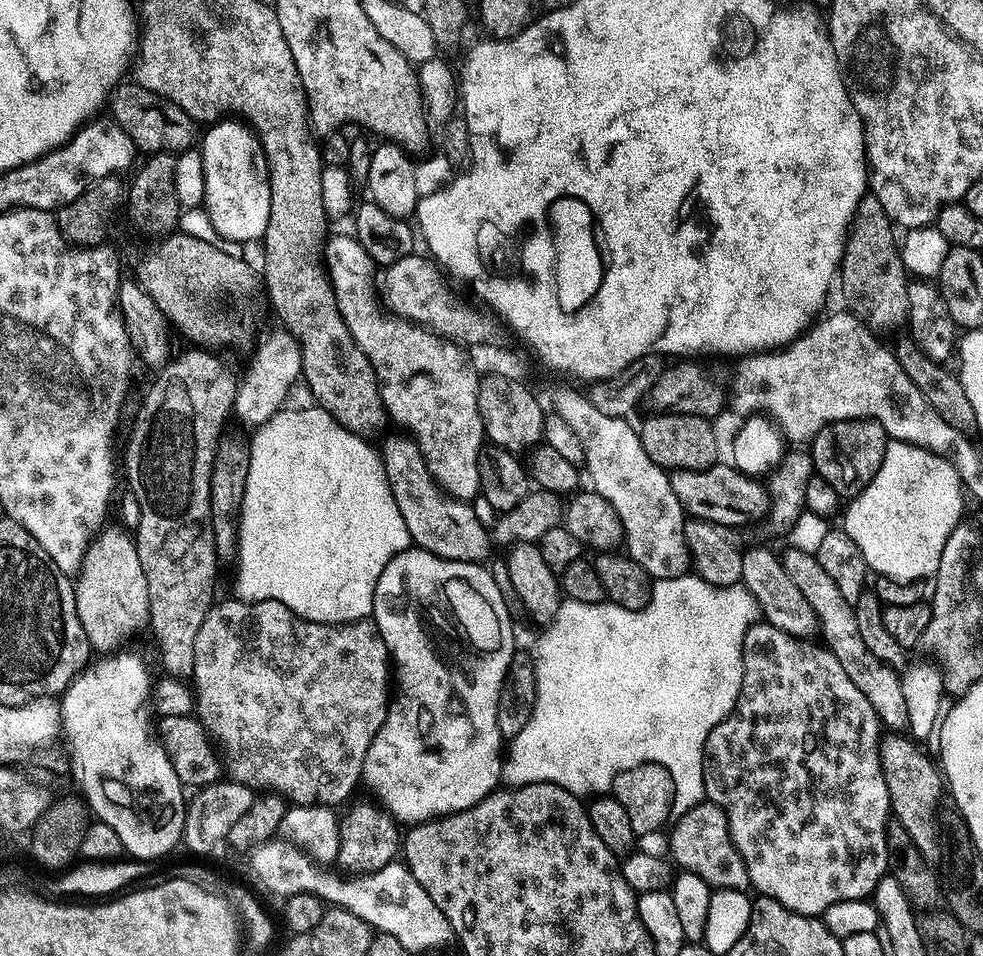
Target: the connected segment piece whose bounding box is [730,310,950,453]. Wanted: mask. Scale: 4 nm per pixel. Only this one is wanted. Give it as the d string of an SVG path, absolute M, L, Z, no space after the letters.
M847 310L840 312L832 312L828 317L817 319L812 327L808 329L804 335L795 340L783 350L773 350L771 352L758 352L750 356L741 356L735 361L736 369L732 372L732 396L730 392L730 408L736 412L741 412L742 417L748 418L753 414L759 414L761 417L767 418L778 429L780 435L785 441L804 440L811 442L814 437L823 430L826 425L833 424L839 420L876 420L884 427L884 433L889 438L901 440L907 444L913 444L919 448L925 448L934 453L944 450L948 444L948 436L950 437L950 429L947 422L942 418L942 414L938 414L938 410L934 410L934 406L930 402L926 402L926 394L922 394L922 390L918 390L918 386L914 386L914 382L910 382L910 378L906 378L906 370L902 370L902 366L898 362L895 351L891 347L883 348L882 345L876 344L877 337L868 325L854 317Z

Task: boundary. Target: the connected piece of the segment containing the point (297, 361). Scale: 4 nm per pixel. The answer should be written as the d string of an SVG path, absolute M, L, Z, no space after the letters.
M277 326L257 350L245 380L237 385L236 401L233 411L236 418L259 426L271 418L285 405L285 400L292 384L303 375L302 352L300 342L284 326Z

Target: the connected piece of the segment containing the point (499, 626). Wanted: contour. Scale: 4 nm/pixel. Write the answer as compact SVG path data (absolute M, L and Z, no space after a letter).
M409 546L405 552L399 552L390 561L386 570L382 570L382 578L378 578L378 586L374 590L371 619L375 620L382 634L382 642L386 642L386 650L394 665L394 695L391 697L388 713L378 734L374 734L374 742L370 742L370 750L366 750L363 787L368 787L377 796L375 799L379 807L404 826L422 824L425 820L449 816L482 802L482 798L497 791L502 780L502 737L498 730L498 698L504 675L510 666L510 658L518 650L516 632L512 629L514 619L509 614L506 603L502 600L501 591L495 586L489 569L483 563L471 564L447 560L430 554L424 548Z

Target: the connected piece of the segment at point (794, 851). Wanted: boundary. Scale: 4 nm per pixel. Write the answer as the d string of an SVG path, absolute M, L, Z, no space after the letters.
M757 622L748 629L744 639L744 673L742 674L742 690L736 699L736 707L706 738L704 747L704 794L711 803L718 805L726 814L730 826L730 838L742 854L748 871L748 882L761 896L772 896L791 912L803 916L823 917L824 911L834 902L847 900L863 900L875 893L878 882L890 868L888 859L888 838L886 829L890 819L890 794L886 790L886 778L882 774L880 761L880 737L882 725L874 706L850 682L850 674L842 670L842 662L834 658L827 647L820 648L808 638L791 636L786 630L778 630L778 626L767 622Z

